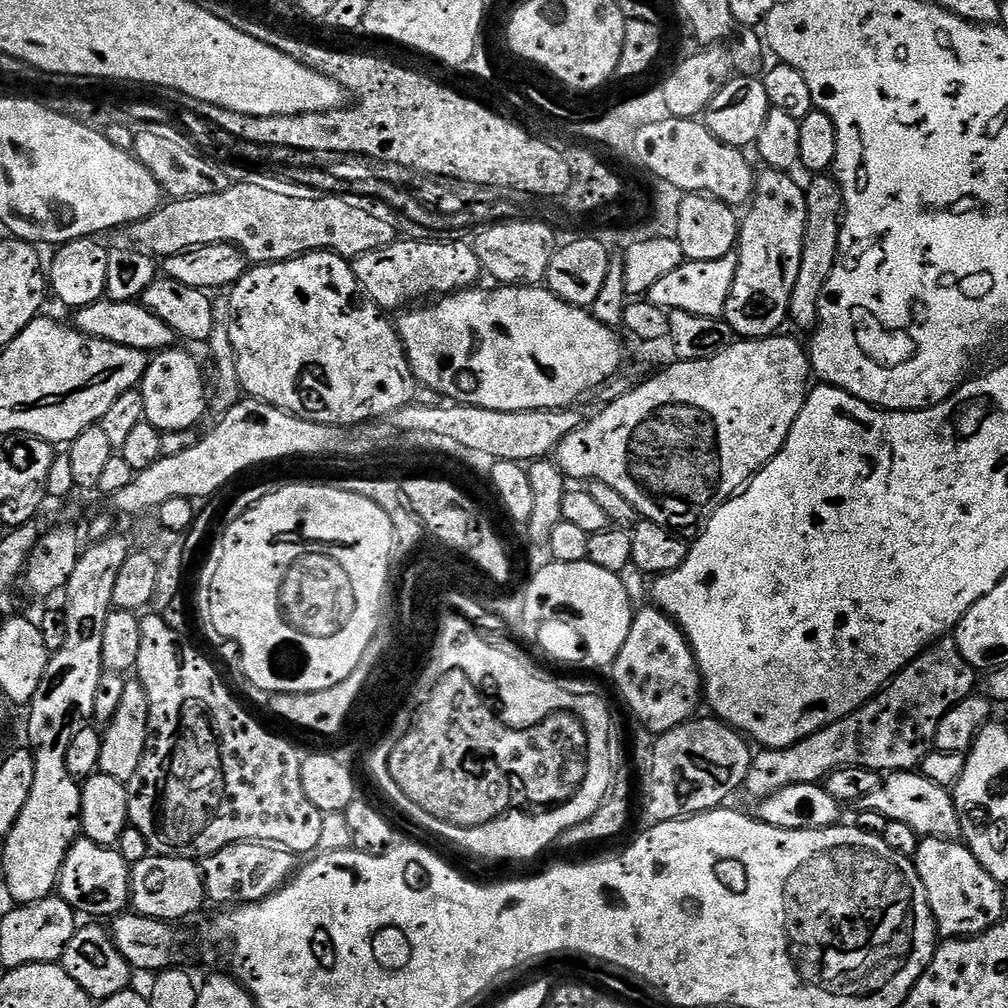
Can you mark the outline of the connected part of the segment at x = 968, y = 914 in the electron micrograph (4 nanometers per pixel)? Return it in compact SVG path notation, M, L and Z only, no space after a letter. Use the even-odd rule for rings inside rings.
M933 836L923 837L916 851L914 863L918 878L922 878L922 886L926 890L926 898L932 911L932 917L936 919L936 931L941 937L967 938L977 936L1005 919L1005 889L984 869L982 862L978 862L978 858L970 851L967 844L960 840L943 840Z

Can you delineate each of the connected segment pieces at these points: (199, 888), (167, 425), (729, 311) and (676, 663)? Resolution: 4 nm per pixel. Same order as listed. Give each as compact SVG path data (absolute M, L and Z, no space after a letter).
M150 854L142 862L131 865L132 898L131 907L138 914L155 920L177 922L192 916L203 904L204 873L195 859L186 856L157 856Z
M180 346L165 348L157 352L148 361L148 369L140 381L142 402L146 402L145 421L157 428L162 434L168 432L184 432L192 428L210 408L210 392L204 389L204 372L200 364Z
M764 170L756 177L756 190L755 193L747 205L746 211L743 213L742 223L740 225L740 239L738 241L738 255L740 261L738 262L738 274L734 274L734 286L730 286L730 298L726 302L724 307L723 319L727 320L728 325L732 327L733 333L737 337L745 340L763 340L765 336L774 336L781 331L780 328L789 319L788 307L790 306L790 300L794 294L794 282L798 282L798 270L800 269L800 263L802 262L802 246L804 245L804 231L806 230L806 198L804 197L805 189L802 184L799 184L796 180L791 180L793 177L787 172L774 172L771 170Z
M649 606L632 617L630 634L618 650L618 658L610 665L612 680L624 699L624 704L640 719L644 728L655 734L674 730L697 715L696 707L702 704L702 681L696 656L672 617L655 606Z

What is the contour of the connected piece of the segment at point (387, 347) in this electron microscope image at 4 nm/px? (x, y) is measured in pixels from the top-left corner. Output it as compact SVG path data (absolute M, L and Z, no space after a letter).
M308 252L304 256L296 256L292 260L283 260L277 264L257 264L249 267L248 272L230 289L230 307L232 319L228 321L230 342L236 355L236 369L241 389L251 399L261 400L275 408L285 408L293 416L304 420L313 420L319 424L333 426L352 426L348 424L364 424L367 420L390 418L398 410L413 403L417 399L418 381L412 372L408 355L404 352L404 344L400 340L397 325L387 320L380 305L375 304L368 293L361 288L356 276L352 273L352 265L345 257L334 252Z

